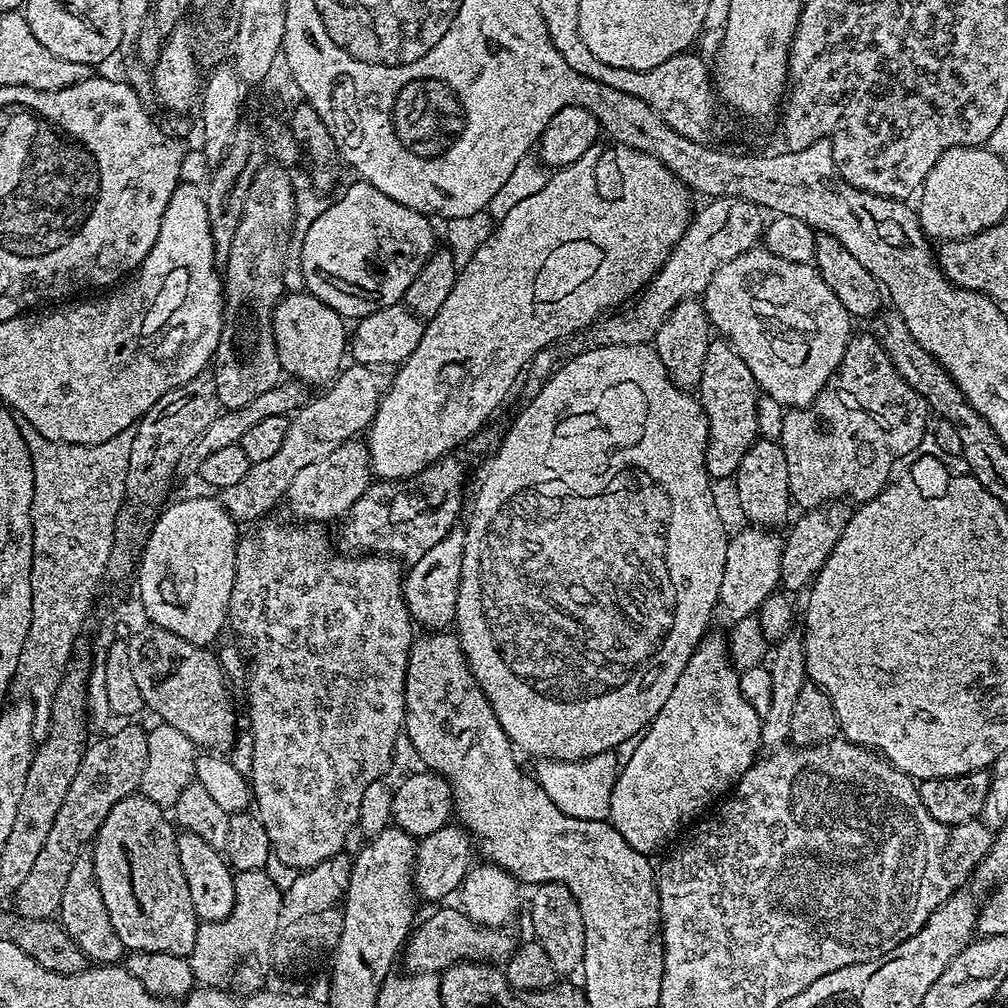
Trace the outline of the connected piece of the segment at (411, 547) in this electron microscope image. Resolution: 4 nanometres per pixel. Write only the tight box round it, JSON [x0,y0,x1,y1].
[339,454,466,565]

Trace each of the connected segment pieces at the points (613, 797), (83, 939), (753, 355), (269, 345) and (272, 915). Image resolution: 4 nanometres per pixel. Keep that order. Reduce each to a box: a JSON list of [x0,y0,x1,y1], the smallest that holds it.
[[608,634,762,854],[58,847,126,966],[702,246,854,410],[210,162,296,409],[187,870,283,986]]

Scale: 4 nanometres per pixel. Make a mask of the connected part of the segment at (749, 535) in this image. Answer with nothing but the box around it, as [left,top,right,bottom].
[718,526,784,626]

